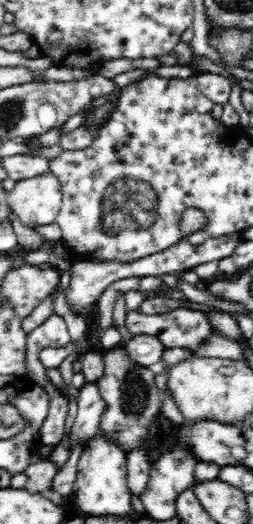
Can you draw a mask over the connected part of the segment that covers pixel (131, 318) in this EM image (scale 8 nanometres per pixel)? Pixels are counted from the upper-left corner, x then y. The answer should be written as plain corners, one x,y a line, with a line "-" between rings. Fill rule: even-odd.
177,307
173,311
156,315
145,315
130,310
126,316
126,327
128,327
128,331
130,331
132,335
140,335
140,333
153,335
157,337
167,349
180,347
182,349
188,349
192,355
195,355
200,348
203,348
211,340
212,336
228,338
211,325
206,313
185,308
177,309

